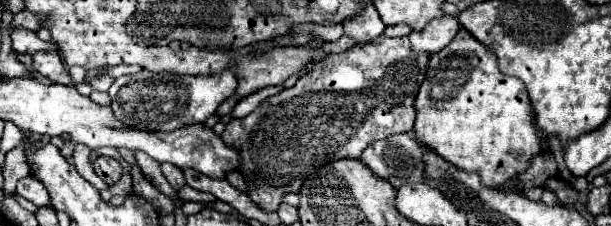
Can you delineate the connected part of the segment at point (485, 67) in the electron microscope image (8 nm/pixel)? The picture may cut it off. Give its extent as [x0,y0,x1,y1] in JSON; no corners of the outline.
[416,29,540,187]

